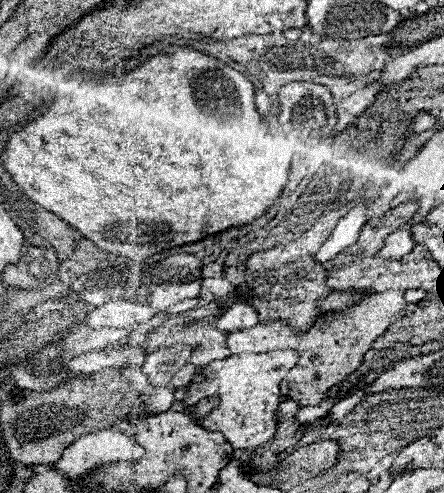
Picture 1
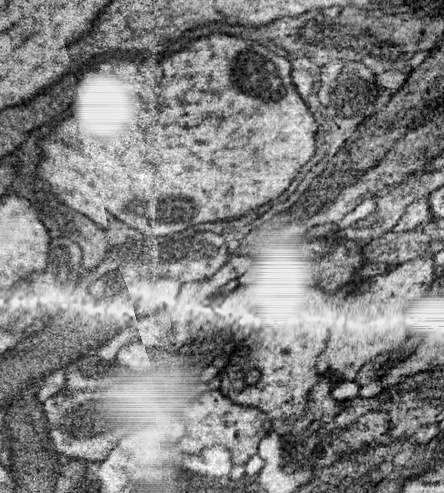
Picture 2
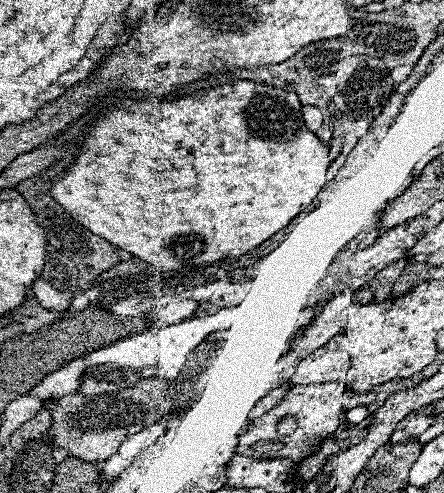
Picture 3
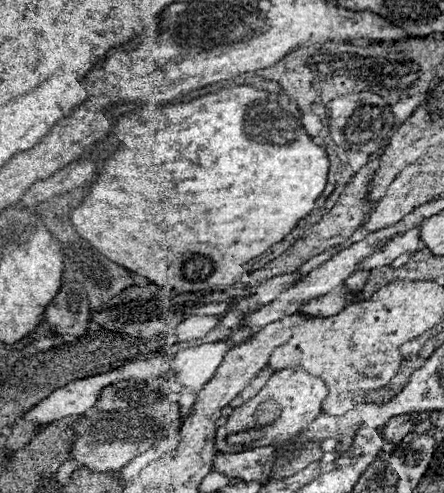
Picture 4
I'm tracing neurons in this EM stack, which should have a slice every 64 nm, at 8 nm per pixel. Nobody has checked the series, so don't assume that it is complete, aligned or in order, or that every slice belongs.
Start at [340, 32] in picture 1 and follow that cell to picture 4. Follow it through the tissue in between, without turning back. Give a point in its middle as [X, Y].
[411, 3]

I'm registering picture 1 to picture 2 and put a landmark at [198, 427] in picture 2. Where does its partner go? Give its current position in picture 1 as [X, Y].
[161, 450]

